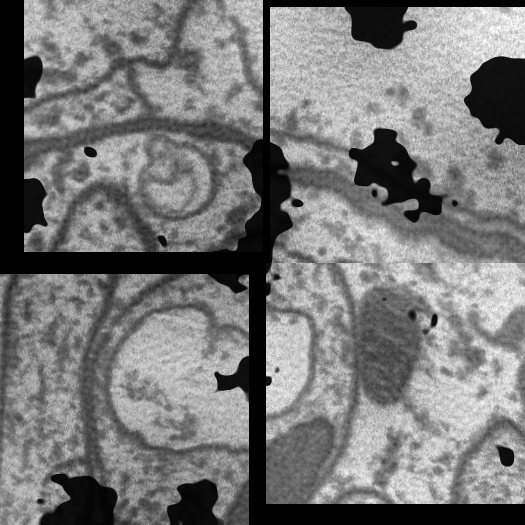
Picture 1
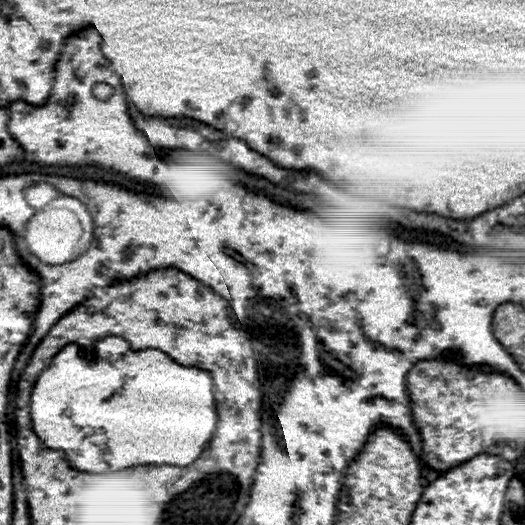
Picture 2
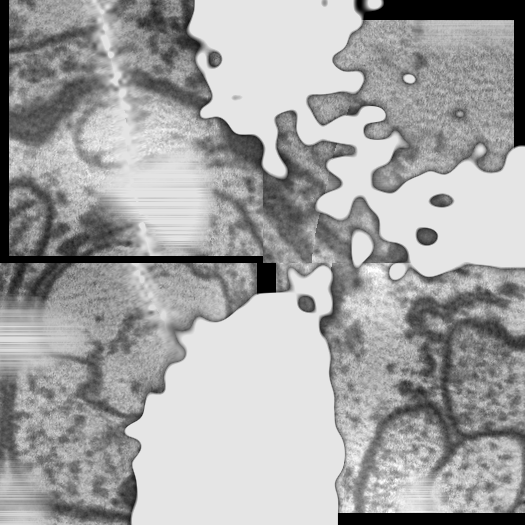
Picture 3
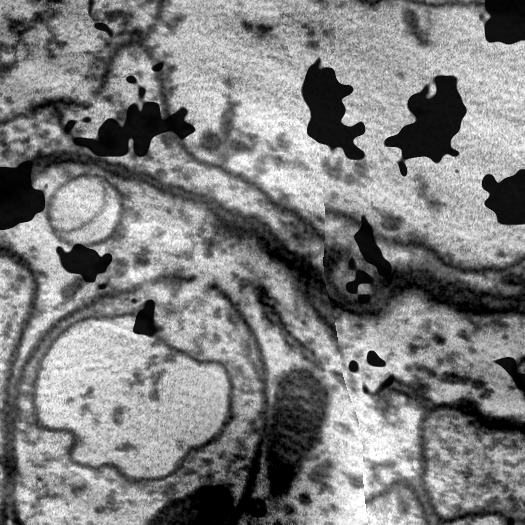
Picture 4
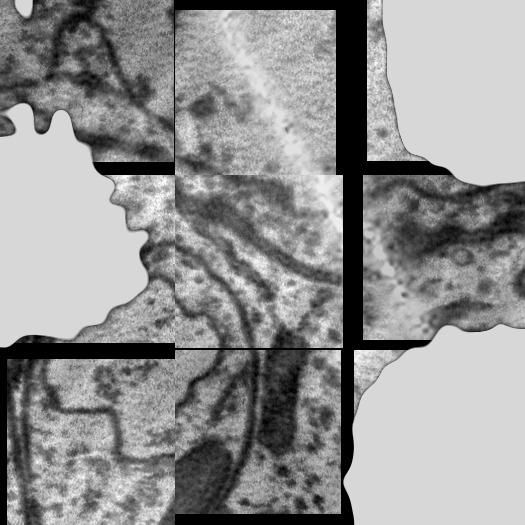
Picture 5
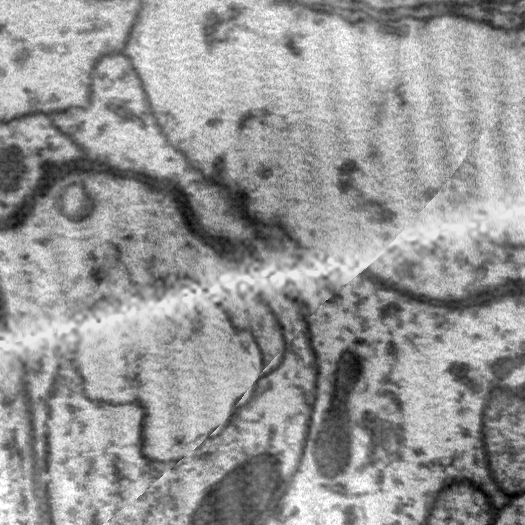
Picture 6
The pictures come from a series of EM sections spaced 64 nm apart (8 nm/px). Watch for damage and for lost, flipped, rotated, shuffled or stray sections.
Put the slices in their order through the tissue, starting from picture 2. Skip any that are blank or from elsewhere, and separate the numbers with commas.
2, 1, 4, 3, 5, 6

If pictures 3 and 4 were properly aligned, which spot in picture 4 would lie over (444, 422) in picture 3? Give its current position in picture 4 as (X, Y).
(420, 512)

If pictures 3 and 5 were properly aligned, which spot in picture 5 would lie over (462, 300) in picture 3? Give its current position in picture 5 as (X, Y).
(438, 308)

